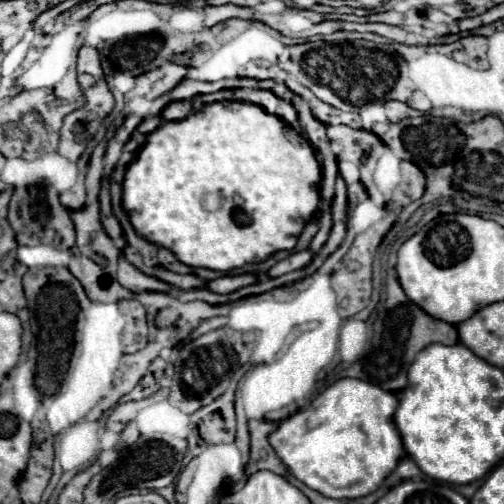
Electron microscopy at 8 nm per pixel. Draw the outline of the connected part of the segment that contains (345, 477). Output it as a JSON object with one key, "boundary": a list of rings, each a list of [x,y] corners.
{"boundary":[[[341,378],[325,392],[321,392],[307,410],[301,410],[283,420],[281,426],[269,436],[269,442],[283,464],[295,474],[295,478],[305,482],[309,488],[329,498],[361,498],[377,490],[403,456],[401,434],[393,424],[393,412],[397,404],[399,400],[395,394],[385,392],[375,384],[357,378]]]}

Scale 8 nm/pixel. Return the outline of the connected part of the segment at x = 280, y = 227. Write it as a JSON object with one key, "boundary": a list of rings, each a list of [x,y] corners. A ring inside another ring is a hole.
{"boundary":[[[213,102],[213,104],[207,104],[199,112],[191,112],[183,120],[163,122],[155,132],[151,132],[147,136],[147,142],[145,142],[143,150],[129,164],[125,180],[123,180],[123,208],[129,214],[129,220],[131,220],[133,228],[137,230],[139,236],[143,236],[145,240],[149,240],[157,246],[169,248],[177,256],[177,260],[181,260],[183,264],[193,266],[193,268],[211,268],[211,270],[227,272],[227,270],[241,268],[243,264],[249,264],[249,262],[255,262],[255,260],[265,260],[269,254],[273,254],[277,250],[291,250],[297,244],[295,236],[301,234],[301,230],[313,218],[313,214],[319,206],[319,186],[321,186],[321,166],[317,162],[315,150],[287,122],[283,122],[279,116],[273,116],[273,114],[265,112],[257,104],[249,104],[249,102]],[[237,208],[243,208],[243,212],[251,218],[251,222],[247,226],[239,226],[235,222],[235,210]]]}

